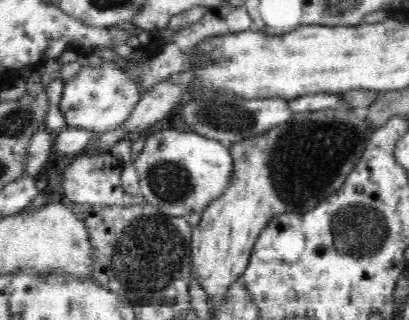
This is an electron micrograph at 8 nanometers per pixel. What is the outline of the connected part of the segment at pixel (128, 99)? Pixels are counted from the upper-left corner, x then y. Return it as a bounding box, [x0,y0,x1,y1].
[59,60,142,133]

